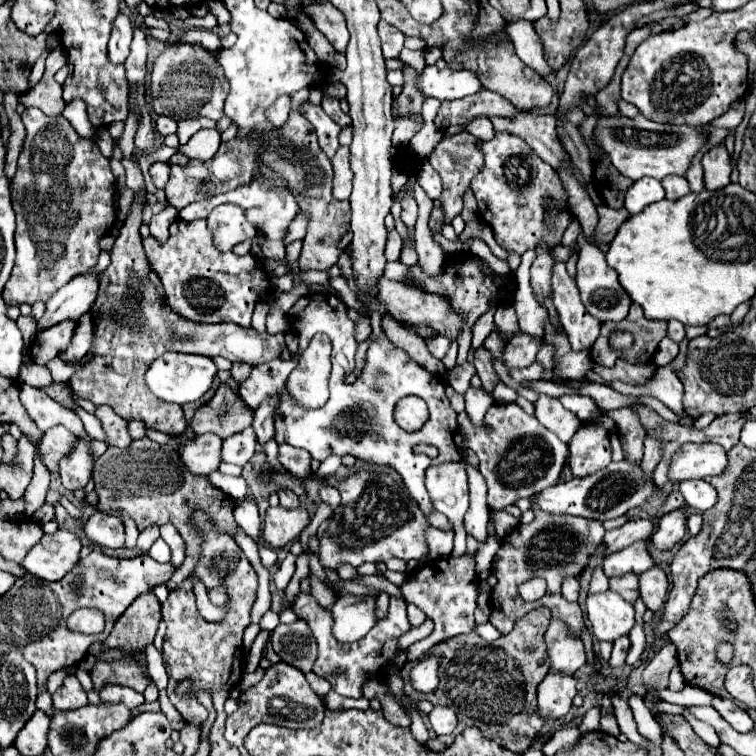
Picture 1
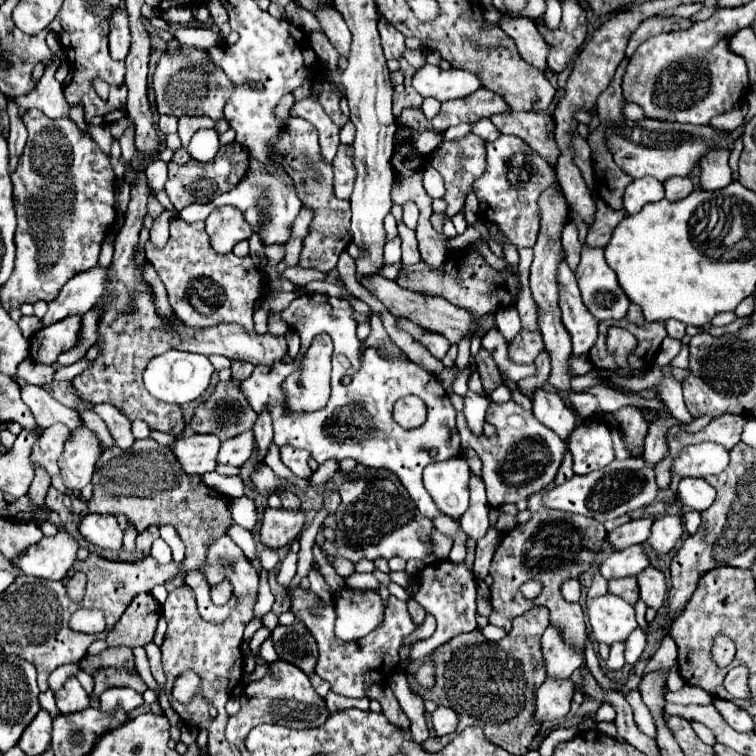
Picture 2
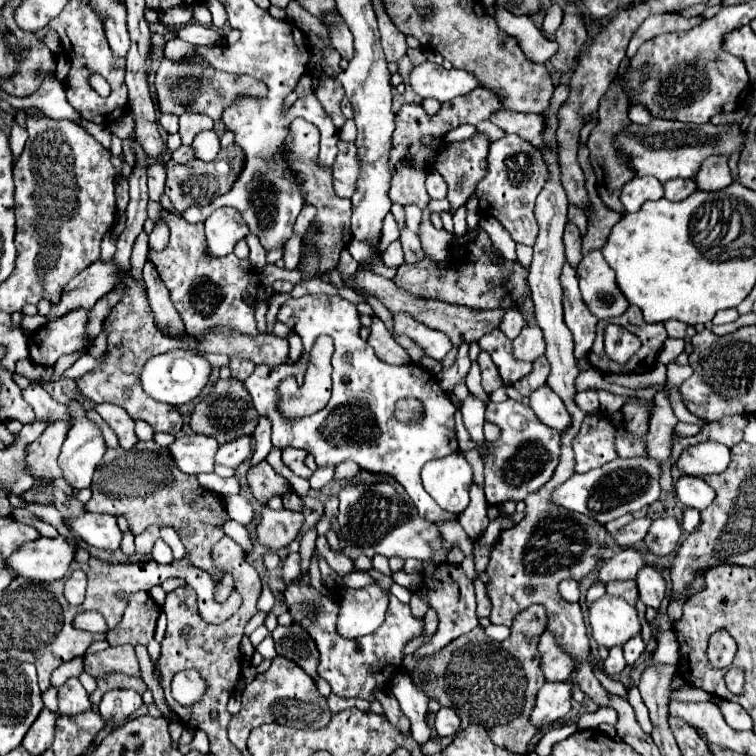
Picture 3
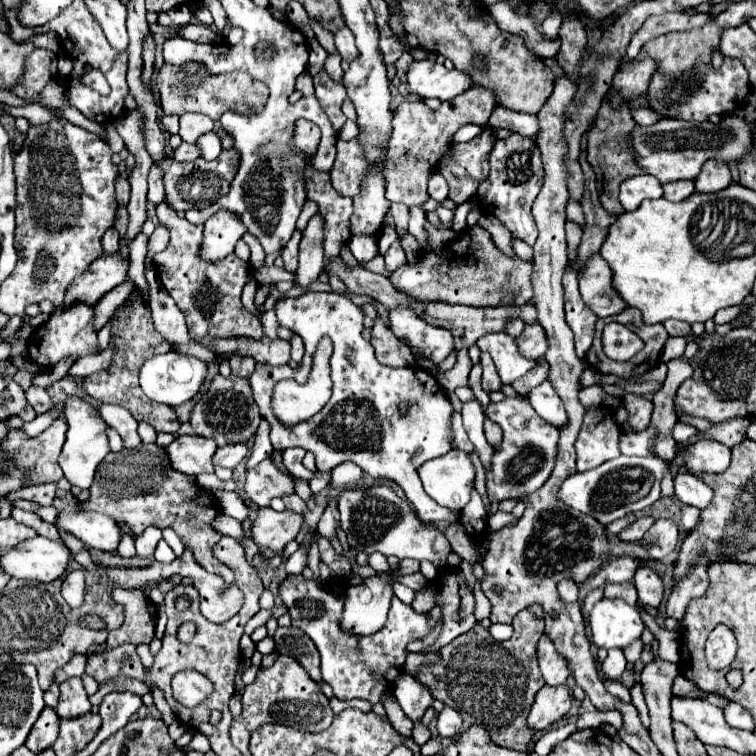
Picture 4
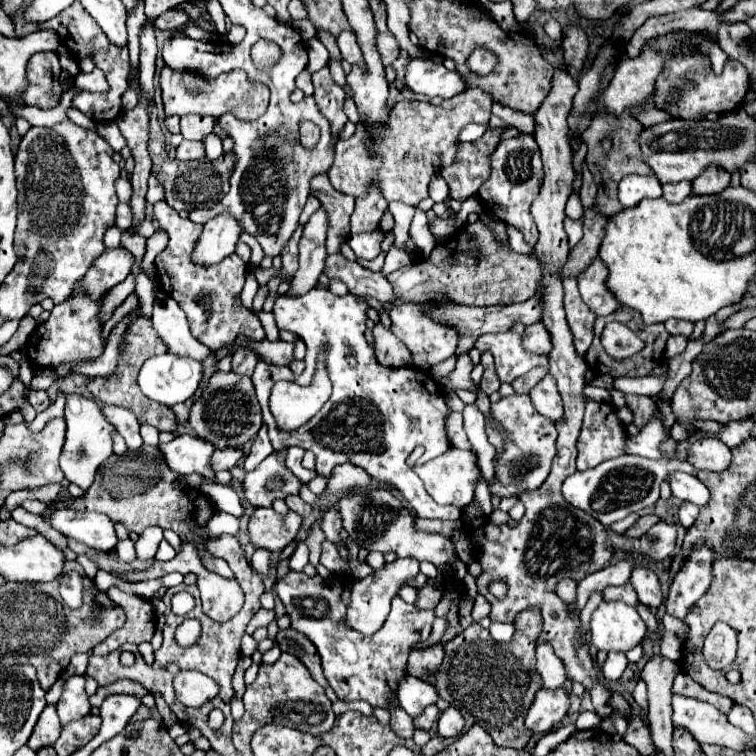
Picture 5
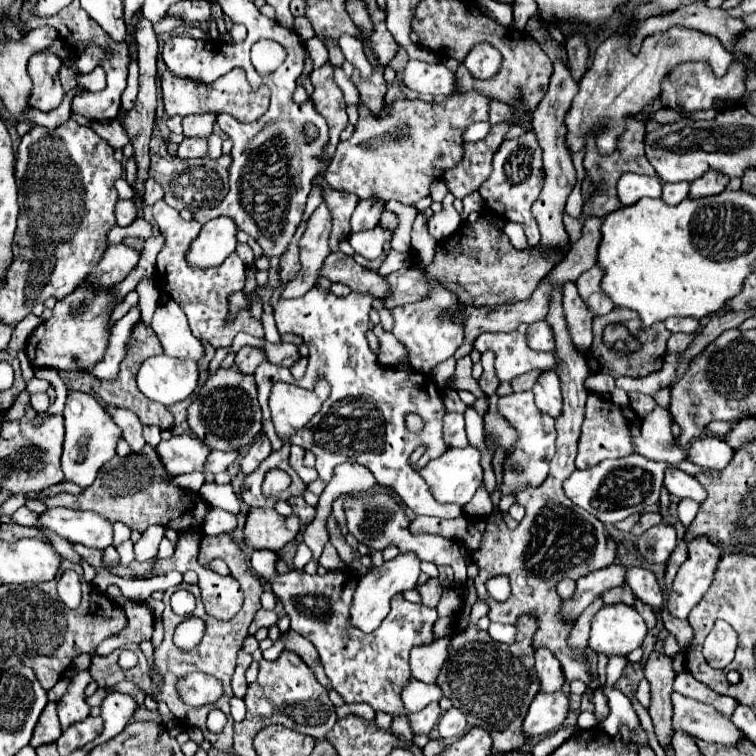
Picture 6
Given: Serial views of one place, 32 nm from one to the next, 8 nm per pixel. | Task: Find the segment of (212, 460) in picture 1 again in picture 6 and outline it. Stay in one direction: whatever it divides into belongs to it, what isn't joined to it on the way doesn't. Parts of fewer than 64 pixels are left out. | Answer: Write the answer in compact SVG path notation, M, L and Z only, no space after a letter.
M188 434L172 436L168 442L160 442L156 450L160 452L164 466L172 474L188 474L194 470L202 470L208 454L212 452L210 446Z

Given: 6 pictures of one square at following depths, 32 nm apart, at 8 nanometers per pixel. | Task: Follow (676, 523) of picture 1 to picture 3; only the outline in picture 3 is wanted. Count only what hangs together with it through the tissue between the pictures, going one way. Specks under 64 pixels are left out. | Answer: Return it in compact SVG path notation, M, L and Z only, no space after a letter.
M658 518L652 522L650 534L644 540L644 544L650 548L652 554L666 556L676 548L680 536L682 536L682 528L676 518Z

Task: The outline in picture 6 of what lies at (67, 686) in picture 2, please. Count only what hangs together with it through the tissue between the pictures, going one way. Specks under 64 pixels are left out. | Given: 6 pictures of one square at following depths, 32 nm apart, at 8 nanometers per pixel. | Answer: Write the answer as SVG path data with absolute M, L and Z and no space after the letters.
M88 670L78 672L70 678L68 690L58 702L58 716L62 728L68 728L68 724L74 724L76 720L84 720L90 714L90 706L86 704L86 694L84 694L84 688L90 680L92 676L88 676Z

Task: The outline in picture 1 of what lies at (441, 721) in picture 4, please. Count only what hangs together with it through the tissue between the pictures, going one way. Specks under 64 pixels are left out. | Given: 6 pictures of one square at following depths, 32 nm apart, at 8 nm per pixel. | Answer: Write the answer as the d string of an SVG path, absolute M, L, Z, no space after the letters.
M434 706L434 710L428 714L428 720L432 724L432 730L442 736L442 734L450 734L454 732L458 720L456 720L456 714L446 708L446 706Z

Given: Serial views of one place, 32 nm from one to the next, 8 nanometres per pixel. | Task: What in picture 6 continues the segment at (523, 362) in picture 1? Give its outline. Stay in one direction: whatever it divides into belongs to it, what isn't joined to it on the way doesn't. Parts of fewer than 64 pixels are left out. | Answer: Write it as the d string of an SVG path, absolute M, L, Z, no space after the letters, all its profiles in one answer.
M544 320L530 324L526 330L526 340L528 346L536 352L552 352L554 350L554 340L552 340L552 330Z

